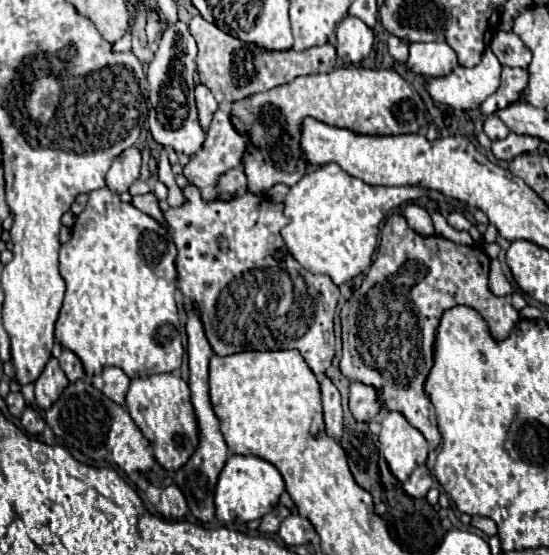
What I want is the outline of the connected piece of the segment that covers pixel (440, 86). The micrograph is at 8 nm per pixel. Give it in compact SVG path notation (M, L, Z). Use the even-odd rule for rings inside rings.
M491 48L485 50L483 54L483 60L473 66L473 68L463 68L463 66L457 66L451 74L447 76L439 76L439 78L427 78L425 80L425 88L427 92L431 94L431 98L435 102L441 102L441 104L447 104L451 108L457 108L457 110L475 110L479 108L479 104L491 96L497 88L499 88L499 74L501 74L501 62L497 60L497 56L493 54Z

